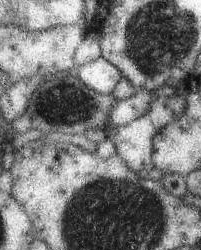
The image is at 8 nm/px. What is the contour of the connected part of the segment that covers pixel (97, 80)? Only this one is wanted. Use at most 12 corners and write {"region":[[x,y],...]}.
{"region":[[101,57],[82,66],[89,88],[108,95],[123,73]]}

